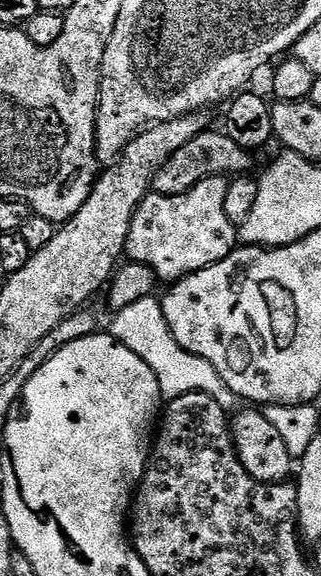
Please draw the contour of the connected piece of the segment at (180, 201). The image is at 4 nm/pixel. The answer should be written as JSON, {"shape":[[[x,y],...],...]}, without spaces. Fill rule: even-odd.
{"shape":[[[221,177],[200,180],[200,184],[180,196],[147,194],[132,216],[125,257],[152,268],[162,284],[179,282],[224,260],[224,256],[231,254],[240,242],[236,227],[224,212],[224,195],[227,193],[228,181]]]}

